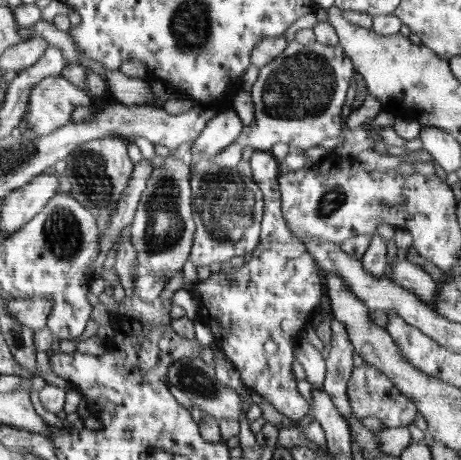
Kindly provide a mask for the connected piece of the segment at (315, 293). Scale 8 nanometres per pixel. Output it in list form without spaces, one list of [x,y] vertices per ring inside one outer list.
[[[254,151],[250,157],[253,182],[263,193],[263,218],[261,220],[260,242],[252,252],[250,261],[240,267],[225,265],[219,273],[211,273],[206,279],[198,279],[191,290],[199,302],[198,321],[212,327],[216,333],[216,342],[235,366],[244,386],[254,390],[265,398],[292,421],[298,421],[308,414],[308,400],[298,394],[296,380],[292,376],[292,343],[294,336],[304,328],[308,312],[320,304],[322,298],[322,276],[314,264],[314,256],[289,229],[282,214],[280,184],[280,162],[269,151]]]

